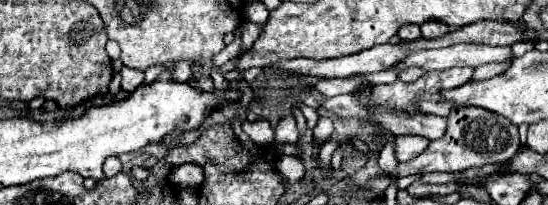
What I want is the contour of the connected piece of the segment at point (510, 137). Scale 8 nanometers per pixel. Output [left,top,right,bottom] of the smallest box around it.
[398,108,520,176]

